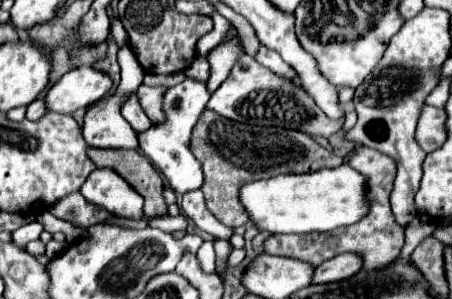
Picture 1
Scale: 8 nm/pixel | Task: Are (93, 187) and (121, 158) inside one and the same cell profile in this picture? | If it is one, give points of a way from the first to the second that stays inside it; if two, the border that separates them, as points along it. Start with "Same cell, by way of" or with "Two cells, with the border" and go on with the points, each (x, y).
Two cells, with the border (96, 168), (108, 167), (113, 169), (133, 189), (136, 189), (136, 192), (142, 195), (144, 199), (144, 216)

